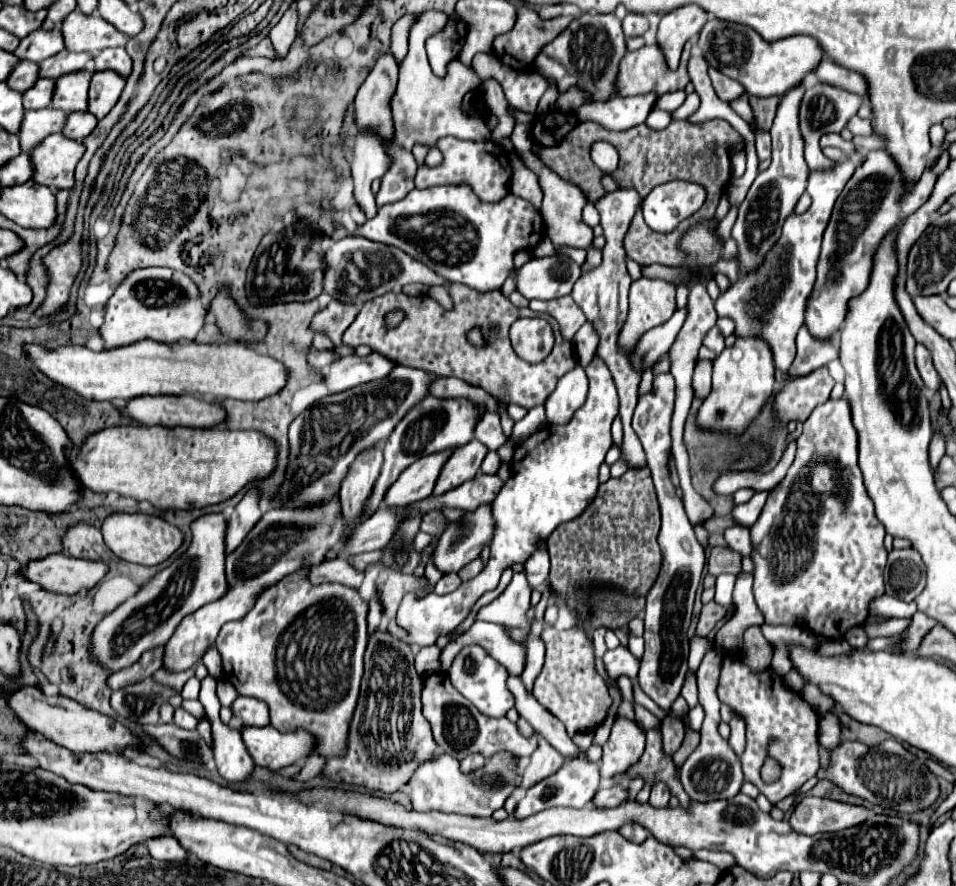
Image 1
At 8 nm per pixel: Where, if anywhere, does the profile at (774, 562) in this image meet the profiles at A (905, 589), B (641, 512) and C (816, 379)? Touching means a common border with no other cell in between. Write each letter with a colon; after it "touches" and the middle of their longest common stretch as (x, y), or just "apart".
A: touches (883, 572)
B: apart
C: touches (814, 409)

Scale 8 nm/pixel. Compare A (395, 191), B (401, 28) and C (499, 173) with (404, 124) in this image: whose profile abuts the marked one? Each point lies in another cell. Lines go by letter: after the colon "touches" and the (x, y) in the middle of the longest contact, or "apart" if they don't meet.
A: touches (403, 148)
B: touches (407, 39)
C: touches (461, 139)

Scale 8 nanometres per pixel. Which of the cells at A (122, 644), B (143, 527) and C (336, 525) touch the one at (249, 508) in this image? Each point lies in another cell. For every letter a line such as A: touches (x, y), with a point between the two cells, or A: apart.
A: touches (225, 538)
B: apart
C: touches (245, 536)

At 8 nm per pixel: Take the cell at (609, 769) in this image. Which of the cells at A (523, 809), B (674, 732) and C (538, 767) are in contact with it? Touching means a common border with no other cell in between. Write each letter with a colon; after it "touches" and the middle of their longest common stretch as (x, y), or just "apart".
A: touches (599, 772)
B: apart
C: apart

